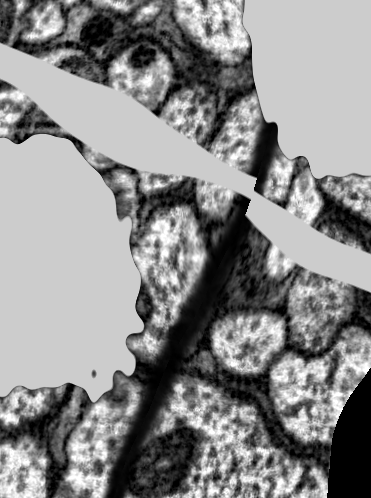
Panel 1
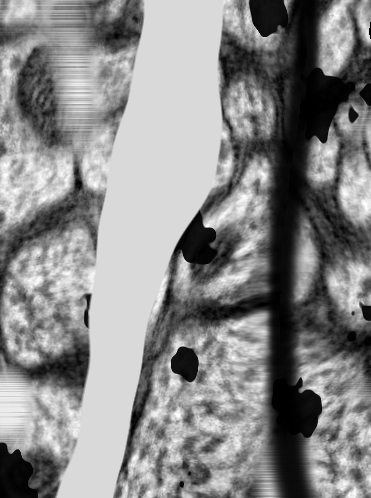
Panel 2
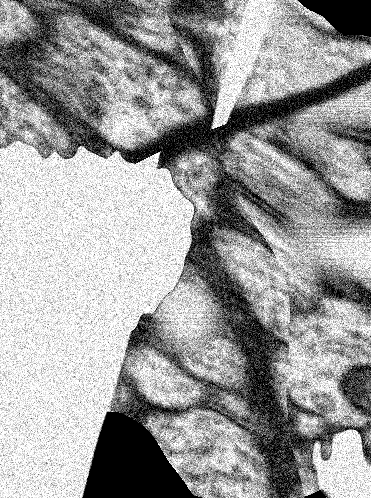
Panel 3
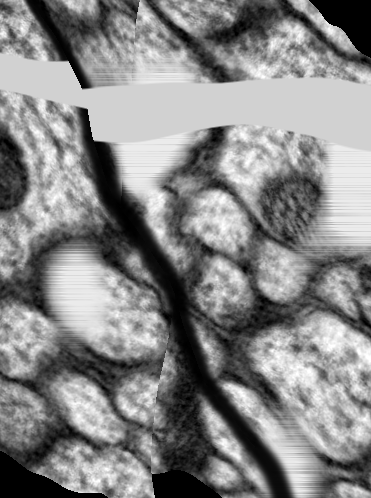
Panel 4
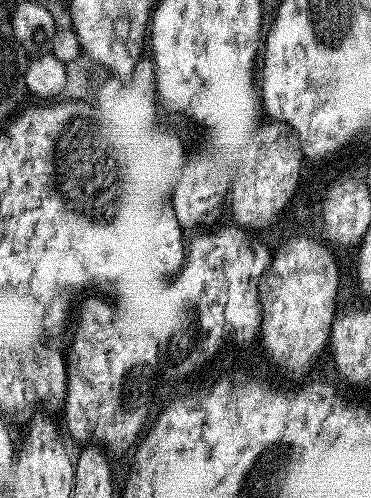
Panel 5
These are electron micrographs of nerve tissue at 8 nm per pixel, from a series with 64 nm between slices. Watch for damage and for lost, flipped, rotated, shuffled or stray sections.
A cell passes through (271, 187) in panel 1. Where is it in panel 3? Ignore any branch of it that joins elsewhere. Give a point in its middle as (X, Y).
(224, 364)

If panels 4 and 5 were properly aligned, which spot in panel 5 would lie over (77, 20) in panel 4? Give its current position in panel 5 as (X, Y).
(107, 454)

